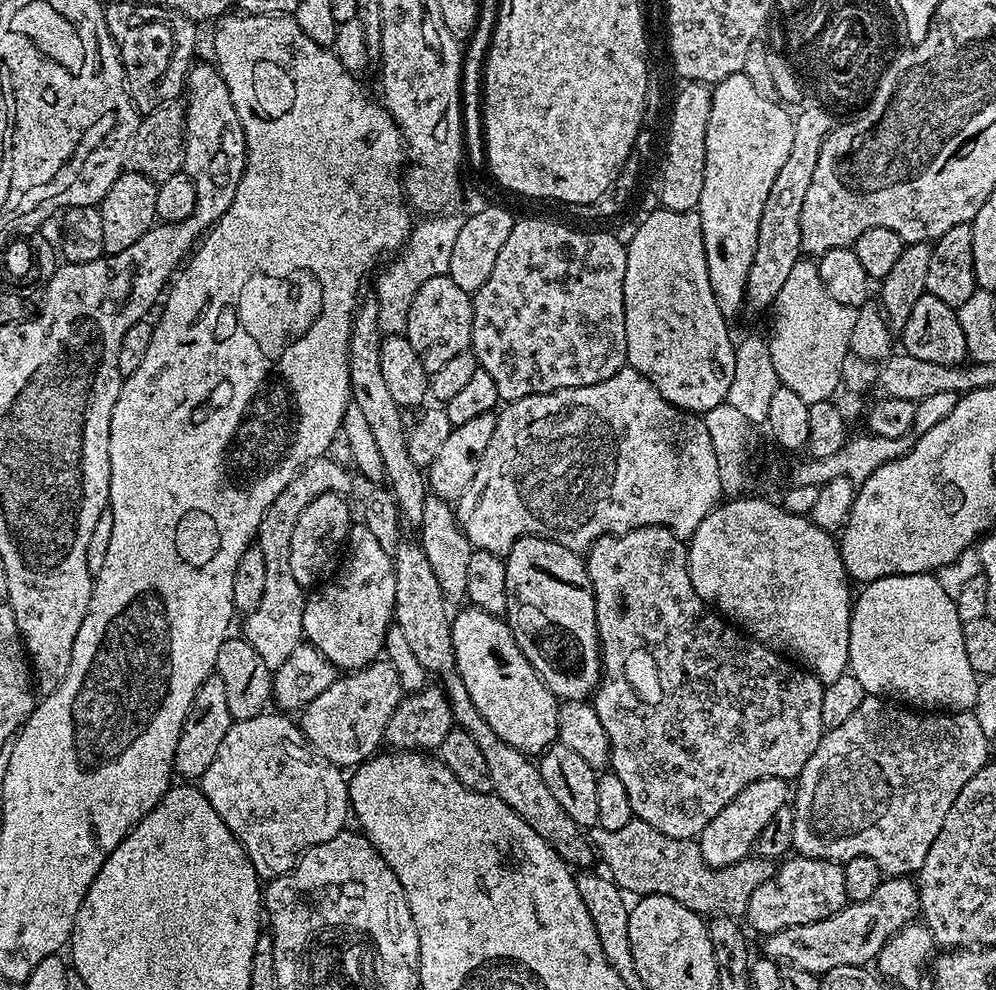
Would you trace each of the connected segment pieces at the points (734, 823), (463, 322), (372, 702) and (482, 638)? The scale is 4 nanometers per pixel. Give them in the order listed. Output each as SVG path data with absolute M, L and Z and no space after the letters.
M762 778L758 782L750 782L750 786L743 788L742 791L732 799L732 802L727 804L700 832L698 843L702 850L702 858L712 868L725 868L734 862L745 860L753 851L758 834L766 827L766 822L770 822L770 818L774 818L774 814L778 814L778 810L782 810L786 807L789 800L789 781L783 780L782 778Z
M448 275L423 282L410 302L406 335L410 346L414 346L414 354L422 358L422 366L429 374L442 369L450 358L469 351L472 343L472 296L454 286Z
M377 658L365 668L337 675L334 683L326 686L326 690L322 690L322 694L318 694L318 698L314 698L314 702L307 704L299 713L298 727L313 752L317 752L318 755L326 758L341 770L352 770L357 764L371 760L373 756L377 755L378 749L385 743L384 731L390 722L390 714L394 714L401 699L402 691L397 671L394 670L394 666L388 659Z
M464 606L457 616L455 613L450 623L456 669L466 686L466 694L470 694L470 702L478 706L478 714L482 714L486 726L519 752L540 754L557 743L558 697L530 666L507 623L471 606Z

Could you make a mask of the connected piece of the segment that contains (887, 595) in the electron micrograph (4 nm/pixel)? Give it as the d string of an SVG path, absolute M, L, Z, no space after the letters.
M919 572L909 576L883 576L881 580L870 580L863 585L860 597L855 597L852 606L852 621L850 622L850 642L848 643L848 666L850 675L862 682L862 690L868 696L891 698L908 706L919 706L924 710L943 710L945 713L966 712L976 707L976 695L980 680L970 666L970 658L966 658L966 642L964 641L964 621L958 618L958 610L953 596L942 590L937 577L932 574Z

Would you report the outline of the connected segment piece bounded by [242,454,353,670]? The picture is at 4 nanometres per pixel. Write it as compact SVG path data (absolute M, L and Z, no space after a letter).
M328 454L316 456L302 465L296 477L286 486L286 490L282 490L282 494L278 494L278 498L270 502L260 523L258 547L262 550L262 558L266 562L266 590L262 590L262 602L258 602L256 609L243 617L242 636L250 642L250 646L254 646L254 650L258 650L262 662L266 662L266 666L273 670L282 666L282 662L290 658L294 646L304 640L302 614L306 592L298 582L294 582L294 574L290 574L290 534L294 534L298 514L302 514L302 510L306 510L306 506L310 506L310 502L314 502L314 498L322 494L348 494L352 488L353 473L330 457Z

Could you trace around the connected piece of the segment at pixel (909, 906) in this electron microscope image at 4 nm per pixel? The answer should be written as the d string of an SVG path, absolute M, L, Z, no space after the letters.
M893 876L881 879L878 890L870 894L870 898L858 900L845 904L838 914L830 918L822 918L822 922L810 922L802 926L790 926L786 930L767 933L763 937L764 952L767 959L777 962L783 961L785 965L800 967L803 971L810 971L815 974L823 974L834 970L834 966L861 966L867 965L867 960L872 960L881 955L888 941L897 936L902 929L907 928L921 915L920 910L920 889L915 879L907 876Z

